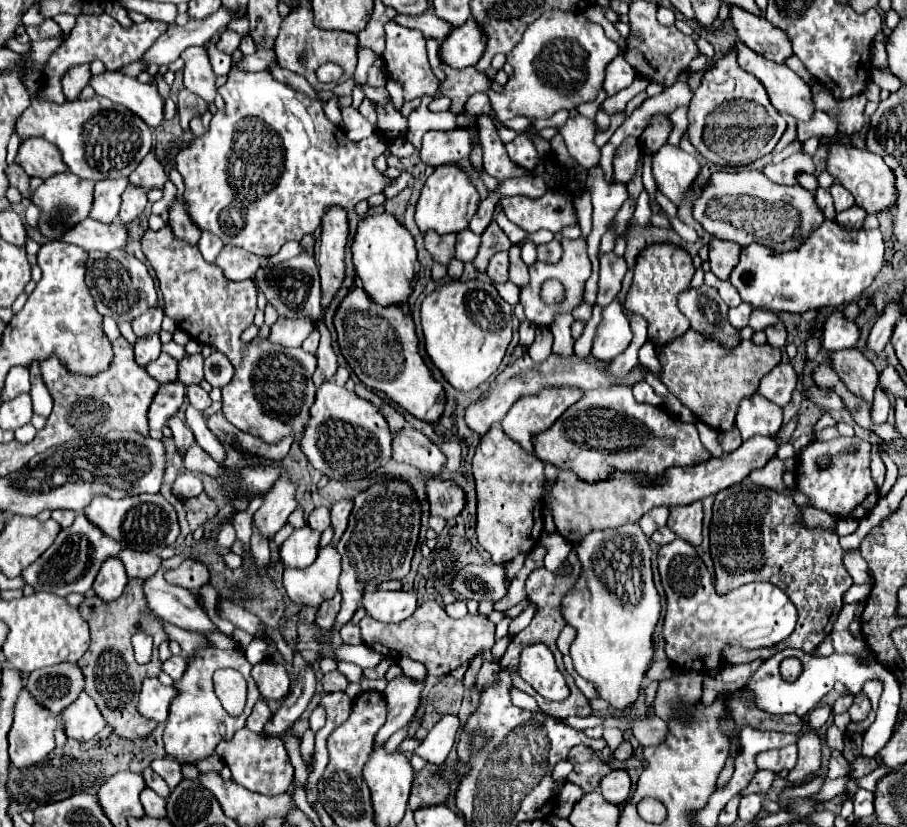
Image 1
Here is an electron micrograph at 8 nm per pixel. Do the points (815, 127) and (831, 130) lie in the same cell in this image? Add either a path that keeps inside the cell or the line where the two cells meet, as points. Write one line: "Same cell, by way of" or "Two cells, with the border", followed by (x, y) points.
Same cell, by way of (823, 127)

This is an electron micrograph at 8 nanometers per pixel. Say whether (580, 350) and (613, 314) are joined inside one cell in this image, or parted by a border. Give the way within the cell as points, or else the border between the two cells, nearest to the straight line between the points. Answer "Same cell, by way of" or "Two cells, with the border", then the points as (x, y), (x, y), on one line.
Two cells, with the border (590, 355), (592, 343), (595, 337), (595, 332), (602, 318), (602, 307)

